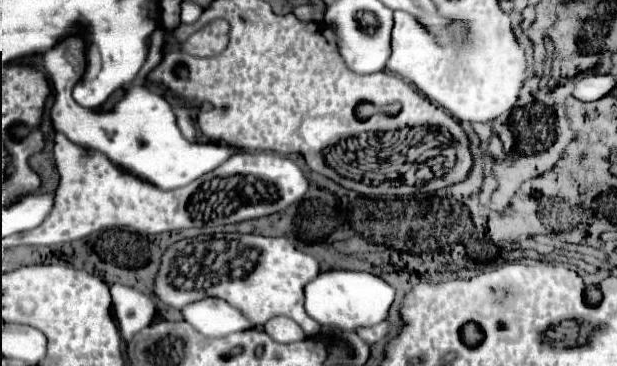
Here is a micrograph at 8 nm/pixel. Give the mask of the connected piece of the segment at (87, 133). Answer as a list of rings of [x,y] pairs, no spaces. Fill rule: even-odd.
[[[165,30],[154,31],[151,36],[148,57],[138,77],[130,91],[126,93],[126,97],[110,113],[94,113],[90,109],[80,107],[72,99],[74,81],[80,79],[80,69],[86,69],[84,41],[80,37],[68,37],[62,43],[58,43],[54,49],[44,53],[42,65],[48,77],[52,79],[54,97],[56,97],[52,113],[50,113],[56,131],[66,133],[66,137],[74,141],[76,145],[102,151],[110,161],[114,161],[114,165],[122,167],[124,171],[144,181],[150,181],[152,185],[160,189],[178,189],[210,173],[220,163],[224,163],[230,155],[238,153],[238,149],[232,149],[228,145],[216,145],[216,143],[204,145],[204,143],[186,141],[176,125],[176,117],[168,101],[160,95],[150,93],[144,87],[144,79],[140,79],[140,76],[147,76],[162,61],[165,33]]]

